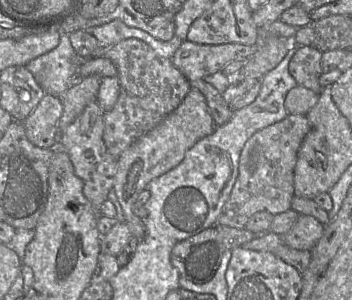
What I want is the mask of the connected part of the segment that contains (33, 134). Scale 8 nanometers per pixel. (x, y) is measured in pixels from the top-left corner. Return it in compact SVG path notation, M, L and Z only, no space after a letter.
M46 93L23 121L28 140L37 147L53 149L60 140L63 103L57 95Z

